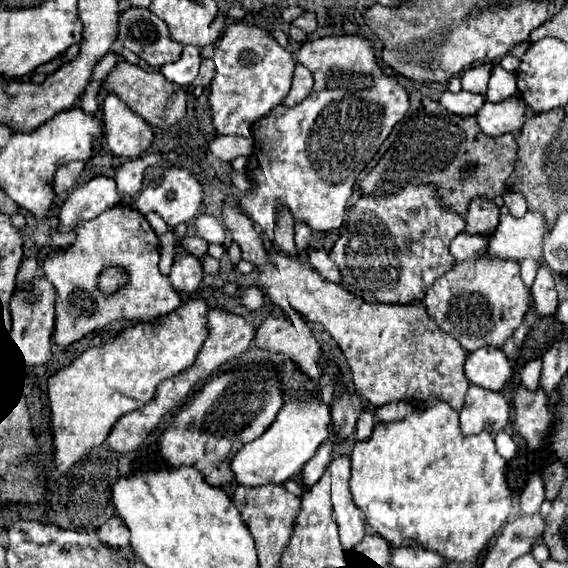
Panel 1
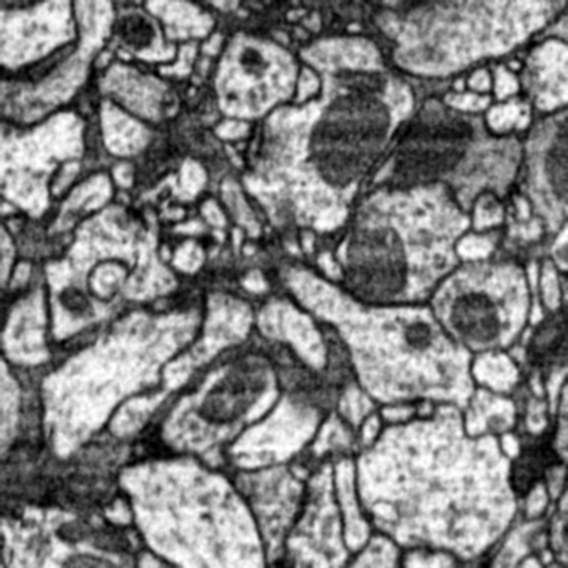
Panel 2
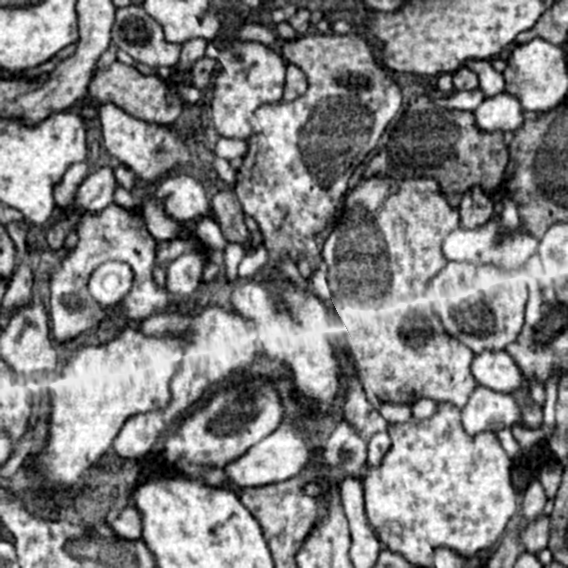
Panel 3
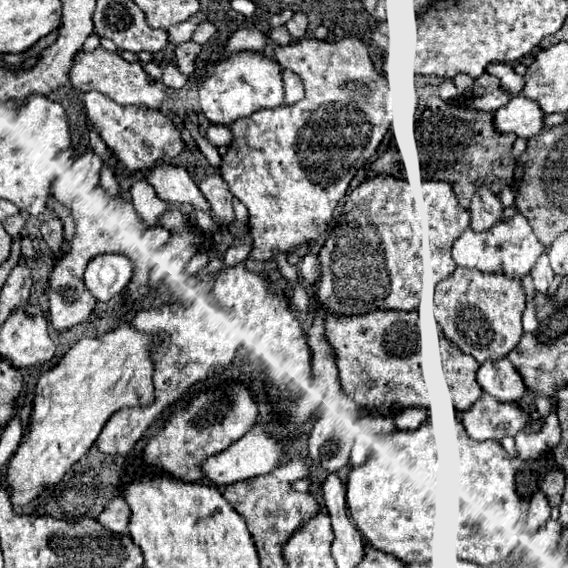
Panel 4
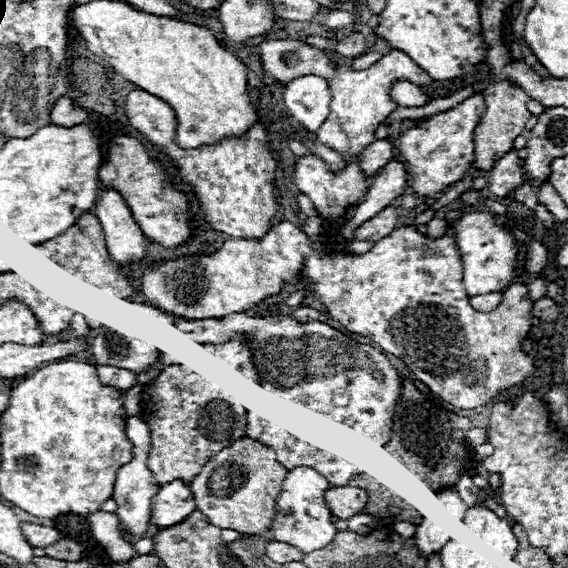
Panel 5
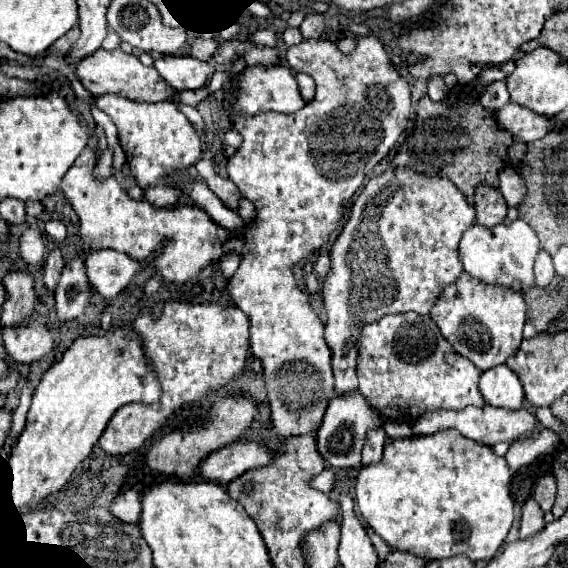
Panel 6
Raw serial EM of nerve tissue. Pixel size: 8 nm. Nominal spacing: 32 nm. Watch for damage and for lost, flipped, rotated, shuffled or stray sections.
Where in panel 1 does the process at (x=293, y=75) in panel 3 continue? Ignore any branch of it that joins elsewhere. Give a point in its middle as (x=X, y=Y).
(x=303, y=82)

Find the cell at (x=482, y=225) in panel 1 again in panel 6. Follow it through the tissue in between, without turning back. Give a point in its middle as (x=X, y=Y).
(x=491, y=207)

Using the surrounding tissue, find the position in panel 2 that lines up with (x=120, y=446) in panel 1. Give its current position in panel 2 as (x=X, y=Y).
(x=121, y=429)

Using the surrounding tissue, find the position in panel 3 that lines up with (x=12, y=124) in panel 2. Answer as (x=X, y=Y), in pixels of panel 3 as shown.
(x=14, y=127)

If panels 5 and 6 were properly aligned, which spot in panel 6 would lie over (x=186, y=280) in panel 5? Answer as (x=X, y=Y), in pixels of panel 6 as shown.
(x=294, y=389)

